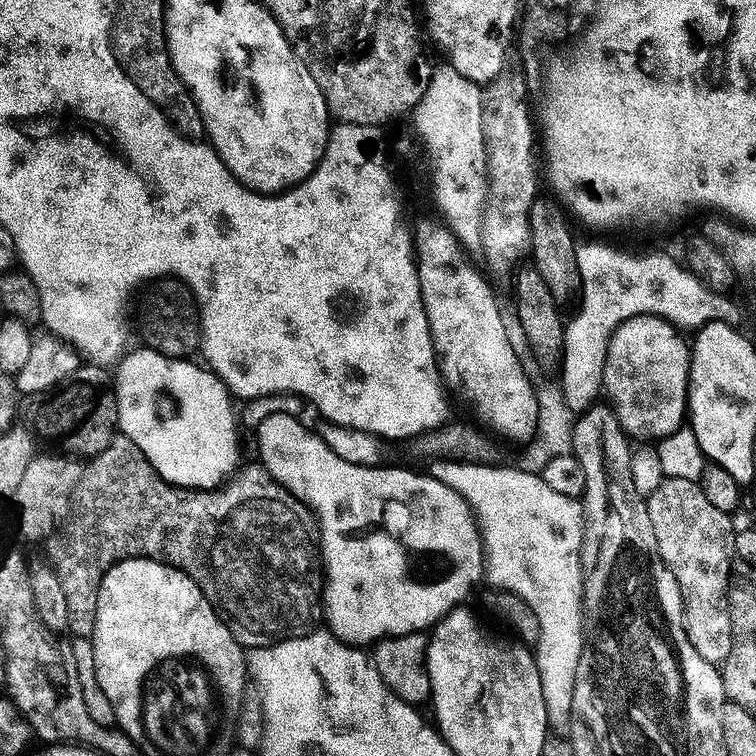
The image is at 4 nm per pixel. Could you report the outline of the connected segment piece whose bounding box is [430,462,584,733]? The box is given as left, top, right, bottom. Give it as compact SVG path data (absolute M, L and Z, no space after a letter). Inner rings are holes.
M436 462L431 465L430 475L438 482L450 486L450 490L462 494L464 501L472 507L472 512L476 515L476 523L480 525L480 537L484 540L484 571L487 583L492 583L492 586L506 586L507 591L514 593L518 598L522 598L526 602L526 606L530 606L530 610L534 610L540 627L540 641L534 646L534 655L538 670L542 674L542 694L546 694L548 726L553 733L567 733L572 726L574 686L578 678L578 666L582 662L582 650L584 649L584 575L582 574L582 558L580 557L582 542L584 541L583 503L580 500L566 498L566 494L558 494L558 490L550 490L550 486L546 486L543 475L521 472L516 466L492 468L490 466L468 465L459 462Z

